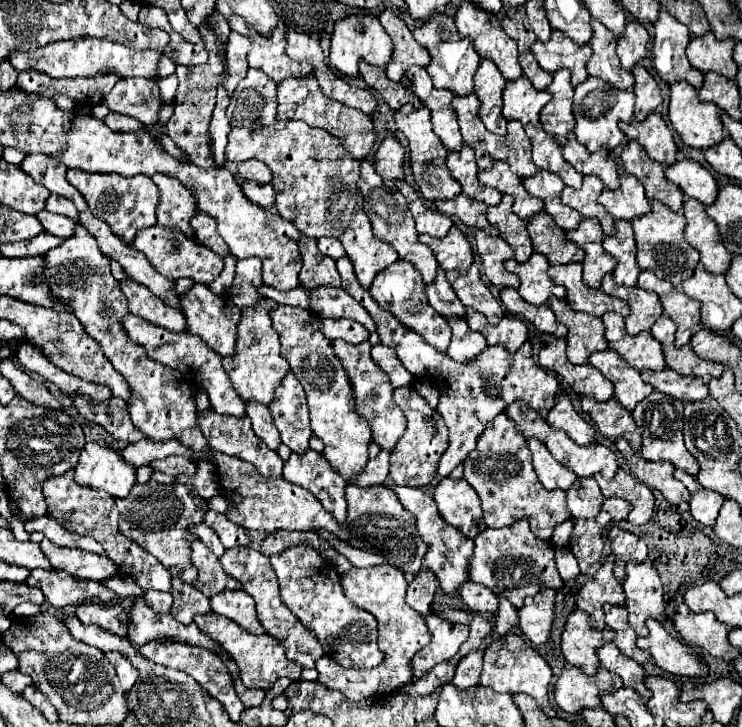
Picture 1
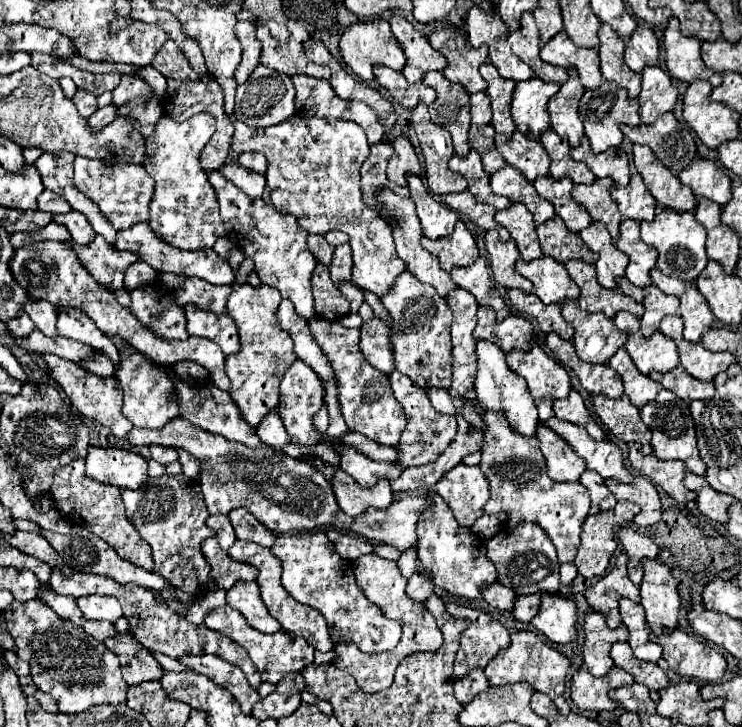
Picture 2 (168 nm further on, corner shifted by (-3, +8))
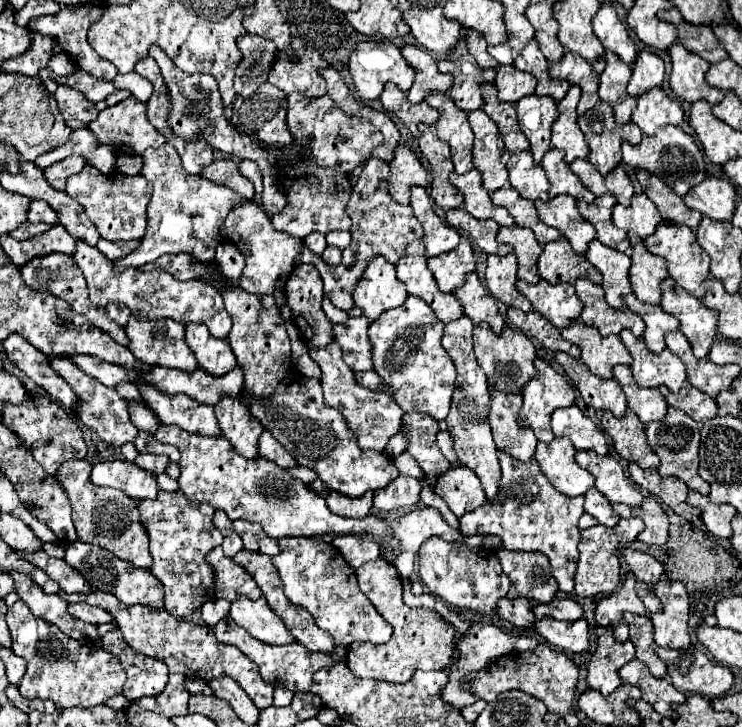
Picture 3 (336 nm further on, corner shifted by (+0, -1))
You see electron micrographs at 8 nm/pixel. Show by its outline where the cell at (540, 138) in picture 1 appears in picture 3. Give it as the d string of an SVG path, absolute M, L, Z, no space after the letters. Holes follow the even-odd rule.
M552 148L542 160L542 168L548 174L550 198L560 196L560 194L568 194L574 200L584 200L584 202L596 200L596 196L582 186L582 182L576 178L576 174L570 170L570 166L564 162L564 154L560 150Z

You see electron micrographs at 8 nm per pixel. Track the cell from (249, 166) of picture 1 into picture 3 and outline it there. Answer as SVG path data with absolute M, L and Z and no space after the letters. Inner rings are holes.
M242 160L240 162L240 172L242 172L242 176L246 176L254 184L256 196L260 196L262 194L262 174L258 170L258 164L252 162L252 160Z

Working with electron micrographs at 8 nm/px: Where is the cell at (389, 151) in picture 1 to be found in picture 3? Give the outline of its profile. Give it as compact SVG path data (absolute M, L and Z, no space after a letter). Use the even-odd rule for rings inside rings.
M398 146L390 162L390 194L398 204L408 204L412 186L428 186L428 172L408 146Z

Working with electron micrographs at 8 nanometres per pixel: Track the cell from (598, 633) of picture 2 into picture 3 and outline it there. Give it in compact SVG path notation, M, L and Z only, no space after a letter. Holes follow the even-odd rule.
M606 628L598 636L598 650L594 652L590 666L588 666L588 684L592 690L598 690L602 694L612 694L620 684L622 678L618 676L618 668L622 668L626 662L634 658L634 644L612 640L612 630Z

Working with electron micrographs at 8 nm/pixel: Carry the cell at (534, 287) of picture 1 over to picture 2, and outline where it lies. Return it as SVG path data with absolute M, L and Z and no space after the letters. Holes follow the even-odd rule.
M539 257L533 261L517 261L515 271L533 283L533 293L545 303L563 303L565 299L577 299L579 287L569 277L563 263L551 257Z

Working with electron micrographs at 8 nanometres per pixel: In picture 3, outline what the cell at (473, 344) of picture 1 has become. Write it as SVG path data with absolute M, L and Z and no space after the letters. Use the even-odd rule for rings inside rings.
M490 390L490 426L498 450L520 460L530 462L536 450L536 436L530 428L518 426L518 412L522 406L522 396L512 396L504 392Z

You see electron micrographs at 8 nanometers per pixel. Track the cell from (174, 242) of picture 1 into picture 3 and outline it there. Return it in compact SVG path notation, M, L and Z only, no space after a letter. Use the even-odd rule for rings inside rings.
M100 238L96 248L98 248L106 258L110 258L110 260L120 260L120 258L124 258L126 254L130 254L130 252L136 248L136 240L130 240L130 242L110 242L110 240Z

